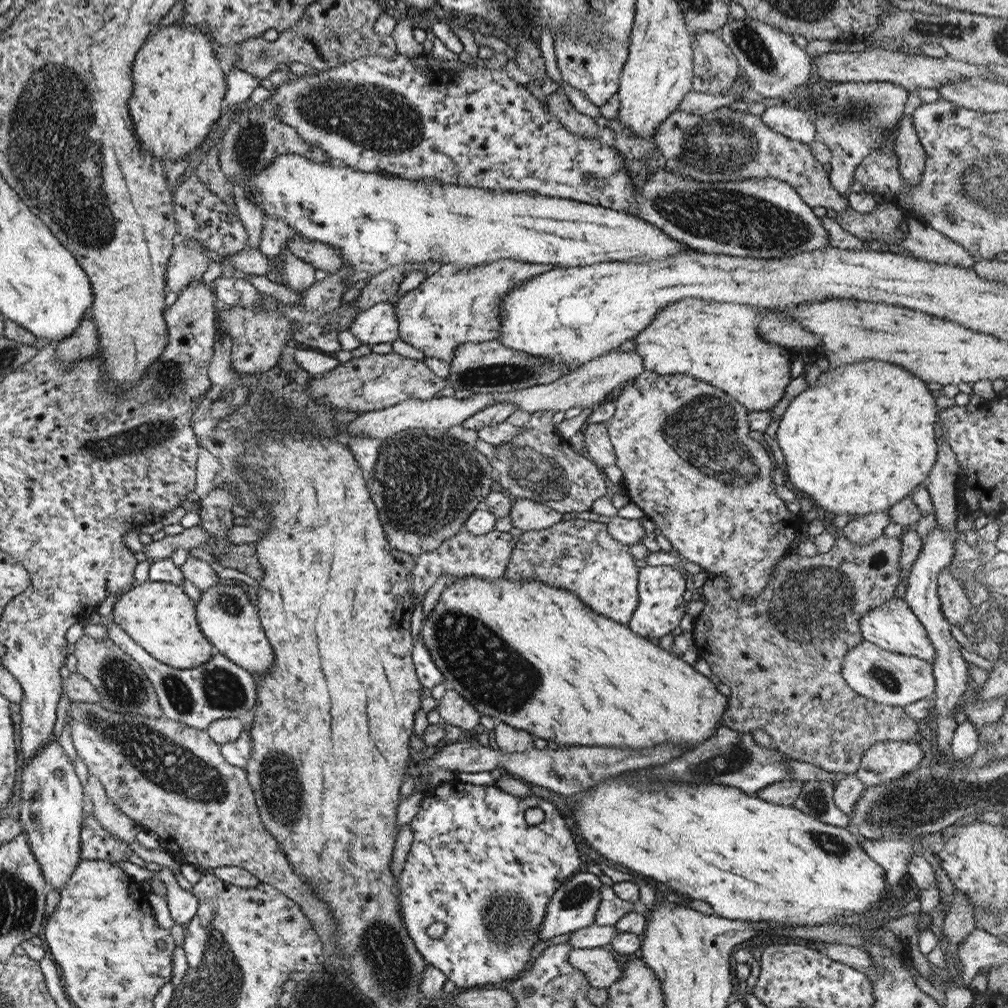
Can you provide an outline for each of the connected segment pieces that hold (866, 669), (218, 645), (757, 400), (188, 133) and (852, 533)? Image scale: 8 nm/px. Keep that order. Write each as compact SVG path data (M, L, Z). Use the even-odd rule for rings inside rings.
M862 640L860 644L843 657L841 674L844 681L857 694L886 706L904 708L935 692L933 664L914 656L904 656L896 652L883 650L870 641Z
M218 582L212 588L201 591L195 604L198 626L204 636L214 645L217 653L226 656L251 675L263 676L273 664L272 646L262 628L257 607L241 586L230 582Z
M684 298L672 302L656 316L645 330L635 336L636 353L644 359L644 369L661 375L684 374L722 389L750 411L770 411L784 396L791 381L792 349L762 340L758 334L758 313L752 306L731 302L714 302L702 298Z
M180 21L162 28L156 26L145 38L132 66L132 96L128 110L140 149L154 153L154 157L174 159L175 162L194 152L211 132L220 118L227 91L226 76L214 53L214 37L208 33L208 23L184 27Z
M886 509L878 511L878 513L858 515L855 520L848 522L843 527L843 533L844 537L850 539L850 541L864 545L882 535L888 524L890 524L890 515L888 515L888 509Z

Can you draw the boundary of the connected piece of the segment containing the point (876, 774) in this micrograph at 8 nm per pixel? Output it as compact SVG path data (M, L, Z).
M885 741L873 744L862 754L855 773L864 787L884 784L902 778L924 761L920 744L909 741Z

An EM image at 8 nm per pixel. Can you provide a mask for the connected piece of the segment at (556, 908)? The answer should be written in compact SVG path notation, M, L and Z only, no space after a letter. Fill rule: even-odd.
M578 872L571 876L556 892L554 892L546 910L546 916L541 927L540 940L548 940L560 934L574 933L591 926L600 906L600 890L602 882L596 874Z

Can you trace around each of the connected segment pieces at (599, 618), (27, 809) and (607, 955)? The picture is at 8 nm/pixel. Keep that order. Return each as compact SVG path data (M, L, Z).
M466 575L447 586L434 609L426 615L422 621L420 630L422 642L430 653L436 668L442 673L444 682L449 688L464 697L481 715L492 717L497 722L508 724L517 730L528 731L534 738L543 738L554 741L561 748L566 746L618 746L618 748L638 748L638 746L654 746L662 742L692 746L707 740L718 728L721 727L722 713L727 708L727 697L721 694L708 677L686 664L680 656L654 645L649 639L629 630L627 625L620 624L606 618L578 598L576 593L560 587L550 586L542 581L522 579L510 581L510 579L498 577L498 579L483 579L476 575Z
M53 737L48 744L44 744L44 748L38 750L36 756L25 764L19 819L44 880L52 884L54 890L60 891L81 861L84 785L80 783L74 765L66 756L58 738Z
M608 947L572 949L568 961L594 988L606 989L622 978L624 967Z

